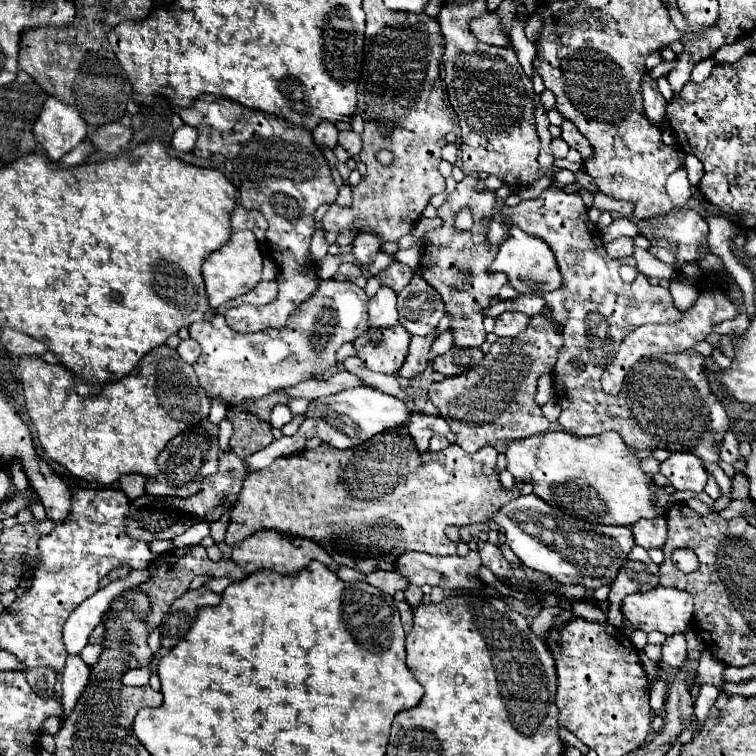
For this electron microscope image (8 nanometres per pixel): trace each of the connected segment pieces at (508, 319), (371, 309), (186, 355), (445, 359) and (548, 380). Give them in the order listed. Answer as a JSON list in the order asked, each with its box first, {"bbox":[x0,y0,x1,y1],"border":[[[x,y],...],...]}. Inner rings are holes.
[{"bbox":[494,312,528,338],"border":[[[502,312],[498,318],[496,318],[496,324],[494,324],[494,334],[496,336],[508,336],[508,338],[514,338],[518,336],[526,326],[528,326],[528,316],[522,314],[522,312]]]},{"bbox":[368,286,398,328],"border":[[[380,286],[376,296],[372,296],[368,302],[368,314],[372,328],[388,328],[398,324],[396,292],[390,286]]]},{"bbox":[176,338,200,364],"border":[[[192,338],[182,340],[176,350],[178,350],[178,354],[180,354],[186,362],[190,362],[190,364],[194,364],[194,362],[198,360],[198,356],[200,356],[200,346],[198,346],[198,342],[194,342]]]},{"bbox":[432,348,482,376],"border":[[[452,348],[450,352],[436,356],[432,360],[432,368],[444,376],[458,376],[478,366],[482,356],[480,348]]]},{"bbox":[536,374,554,406],"border":[[[544,374],[540,376],[538,380],[538,392],[536,392],[536,402],[540,406],[544,406],[548,400],[552,400],[554,396],[554,386],[552,386],[552,376],[550,374]]]}]

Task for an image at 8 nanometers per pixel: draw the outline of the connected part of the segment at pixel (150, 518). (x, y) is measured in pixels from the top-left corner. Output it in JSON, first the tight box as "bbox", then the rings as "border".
{"bbox":[126,450,246,544],"border":[[[226,450],[220,456],[218,472],[212,476],[206,476],[202,490],[198,494],[194,494],[190,498],[170,498],[170,496],[158,498],[158,496],[144,494],[144,496],[132,500],[128,506],[128,514],[126,514],[126,534],[132,540],[142,540],[142,542],[150,544],[160,538],[172,540],[178,534],[184,534],[196,522],[202,522],[202,520],[214,522],[224,512],[220,508],[230,508],[236,504],[238,494],[242,490],[244,476],[246,476],[246,464],[232,450]]]}

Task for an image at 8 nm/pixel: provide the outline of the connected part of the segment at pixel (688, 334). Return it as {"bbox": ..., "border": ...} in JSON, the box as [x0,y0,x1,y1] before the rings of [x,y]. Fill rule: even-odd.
{"bbox":[600,274,738,394],"border":[[[714,274],[714,276],[708,276],[708,288],[700,292],[698,296],[698,302],[688,310],[684,312],[682,320],[680,322],[674,322],[674,324],[644,324],[640,328],[636,328],[634,332],[630,332],[622,344],[620,344],[620,350],[614,358],[614,362],[604,370],[602,378],[600,378],[600,386],[606,394],[618,394],[624,380],[626,380],[626,374],[630,370],[630,366],[640,360],[642,356],[652,356],[652,354],[658,354],[658,352],[664,352],[664,354],[676,354],[676,352],[682,352],[682,350],[688,350],[688,348],[694,348],[696,342],[704,340],[708,334],[710,334],[710,328],[718,322],[724,322],[724,320],[730,320],[738,314],[736,306],[730,302],[730,298],[726,296],[726,292],[722,292],[722,280]]]}

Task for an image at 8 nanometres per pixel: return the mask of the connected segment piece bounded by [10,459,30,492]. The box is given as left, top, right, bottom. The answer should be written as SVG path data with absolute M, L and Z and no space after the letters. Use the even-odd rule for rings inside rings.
M15 459L10 467L12 483L15 485L18 491L25 492L28 490L29 483L22 470L21 464L18 459Z

